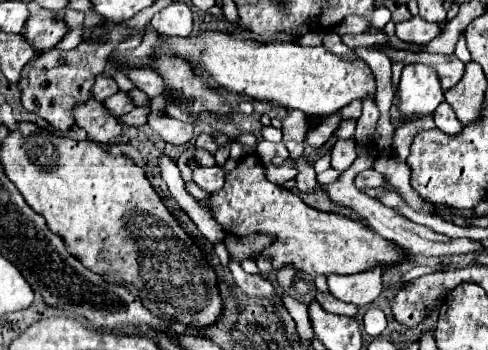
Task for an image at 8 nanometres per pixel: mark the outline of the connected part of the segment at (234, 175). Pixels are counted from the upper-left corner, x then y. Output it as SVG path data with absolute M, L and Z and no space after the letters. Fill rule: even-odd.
M258 154L242 156L238 166L226 174L224 188L216 194L210 194L206 200L200 200L200 204L208 208L226 234L234 234L236 238L248 238L256 234L274 238L272 244L256 256L270 258L272 268L292 264L312 276L356 274L374 268L376 264L396 264L406 254L402 248L396 248L392 242L380 238L368 226L334 212L316 210L308 206L296 192L286 192L286 188L272 184L264 174Z

